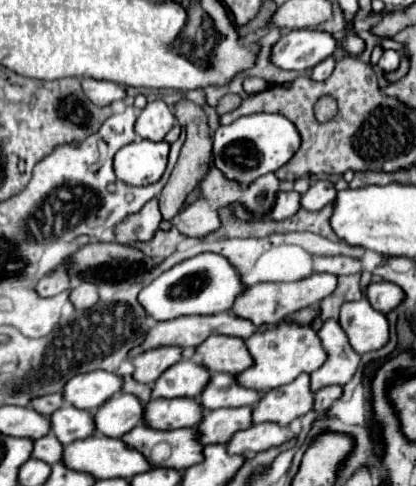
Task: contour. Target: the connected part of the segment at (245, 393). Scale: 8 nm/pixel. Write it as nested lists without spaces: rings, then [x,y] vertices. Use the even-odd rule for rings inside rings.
[[[211,373],[209,383],[203,387],[199,395],[199,403],[205,411],[221,409],[221,407],[243,407],[257,403],[259,393],[253,389],[245,389],[235,383],[235,375],[229,373]]]

